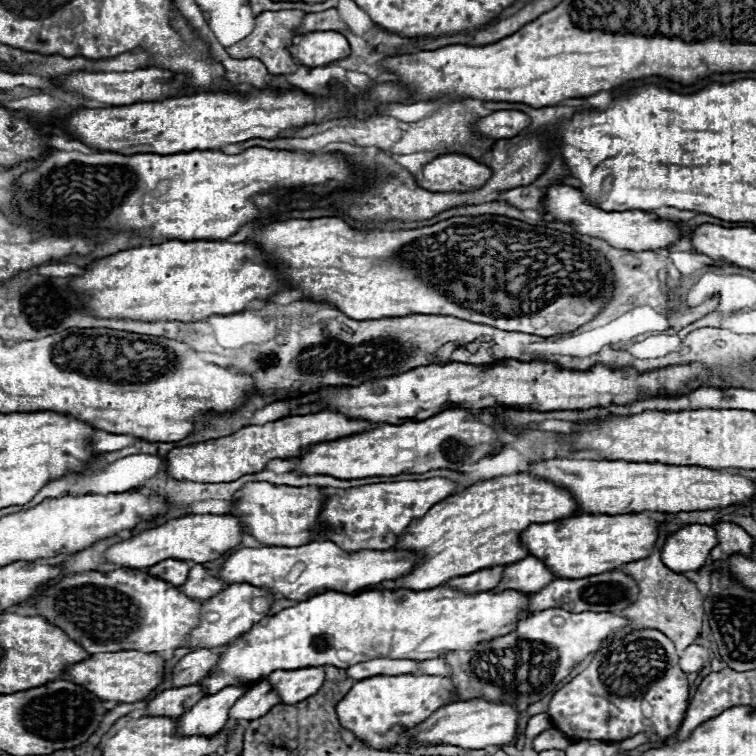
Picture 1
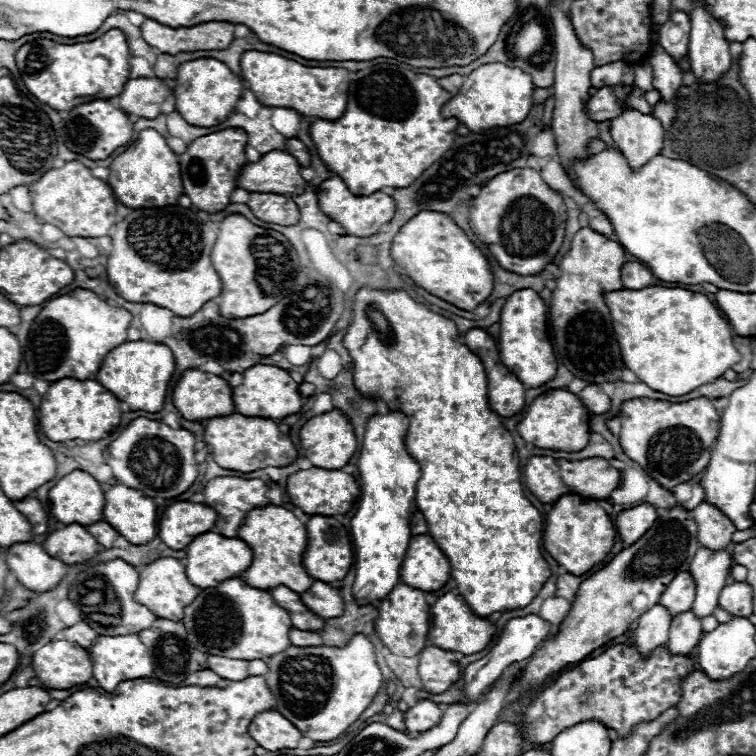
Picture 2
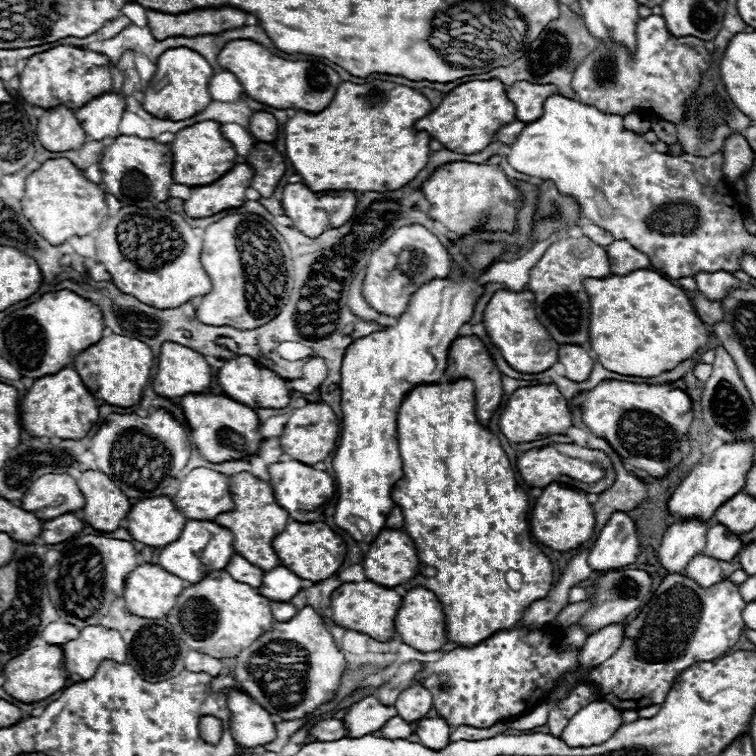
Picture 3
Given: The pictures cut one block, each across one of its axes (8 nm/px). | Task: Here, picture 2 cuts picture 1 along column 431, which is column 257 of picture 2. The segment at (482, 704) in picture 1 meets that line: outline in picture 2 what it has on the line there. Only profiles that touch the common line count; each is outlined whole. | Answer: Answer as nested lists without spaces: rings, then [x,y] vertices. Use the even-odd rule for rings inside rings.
[[[268,710],[258,714],[250,728],[250,736],[258,742],[258,746],[266,750],[282,750],[282,748],[298,748],[298,740],[302,738],[300,730],[276,710]]]

